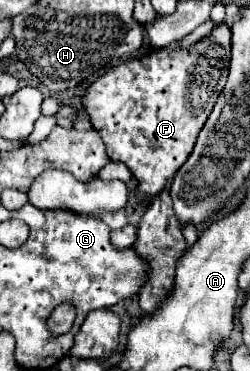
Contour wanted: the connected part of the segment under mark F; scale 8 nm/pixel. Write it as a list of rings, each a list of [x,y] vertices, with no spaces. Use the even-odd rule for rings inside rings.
[[[219,25],[215,27],[215,31],[211,31],[211,35],[207,35],[207,39],[195,43],[195,47],[181,47],[177,43],[171,43],[167,47],[161,47],[159,51],[143,55],[141,59],[131,59],[113,67],[87,87],[85,95],[81,97],[83,109],[87,111],[91,125],[101,133],[109,159],[125,163],[133,177],[139,181],[137,201],[141,205],[149,205],[153,195],[169,187],[179,167],[183,167],[183,163],[191,155],[195,139],[203,123],[207,121],[221,87],[227,81],[229,59],[231,31],[227,25]]]

